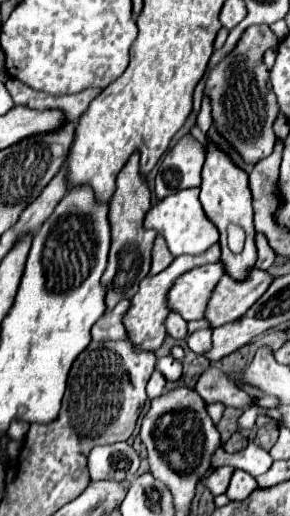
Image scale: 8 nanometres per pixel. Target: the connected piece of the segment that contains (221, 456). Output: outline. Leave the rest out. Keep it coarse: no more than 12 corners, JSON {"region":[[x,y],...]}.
{"region":[[254,445],[238,453],[218,449],[212,467],[230,465],[258,477],[268,469],[268,451]]}

